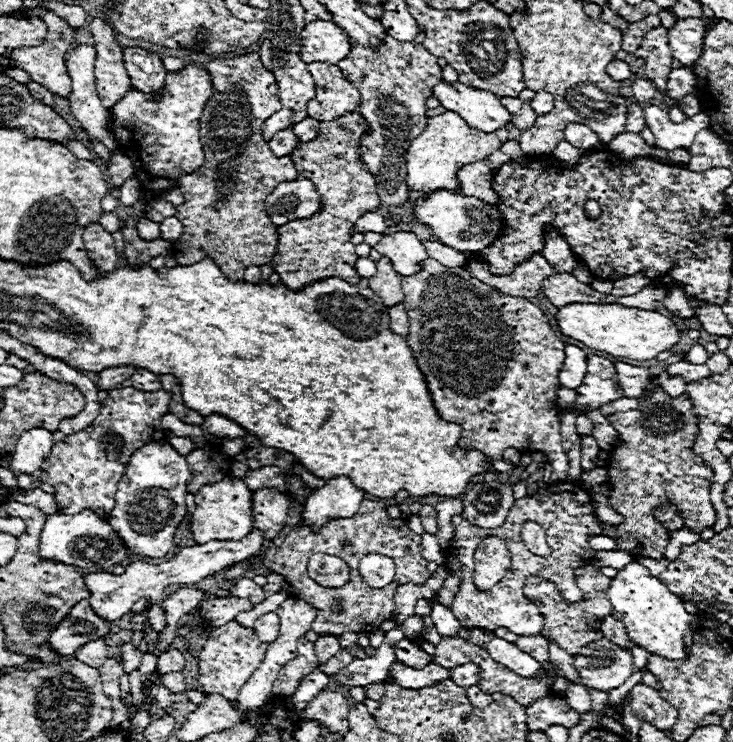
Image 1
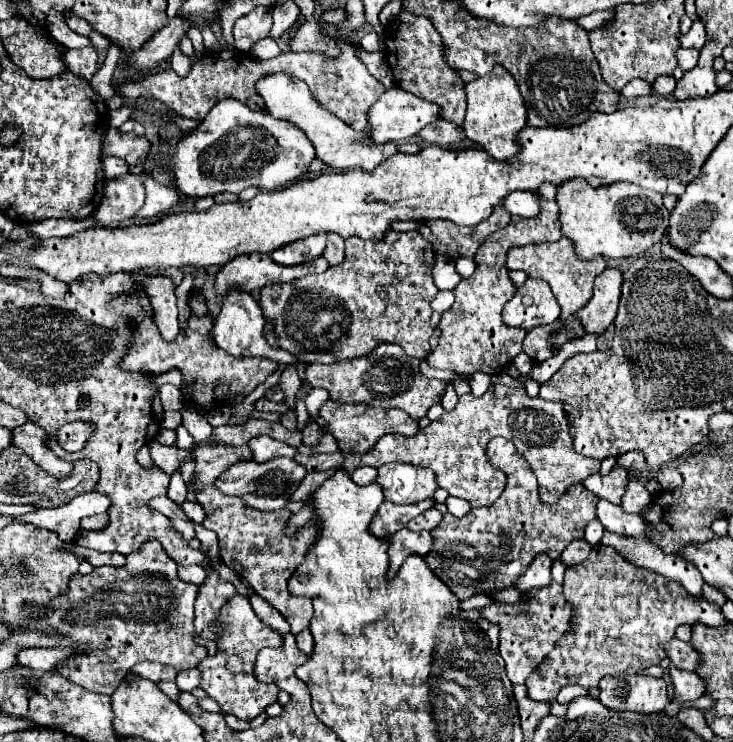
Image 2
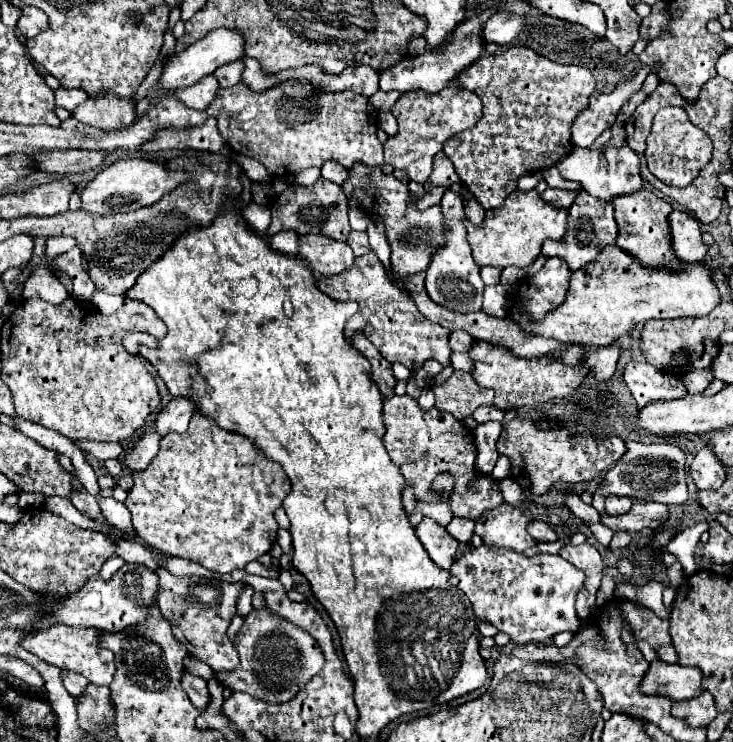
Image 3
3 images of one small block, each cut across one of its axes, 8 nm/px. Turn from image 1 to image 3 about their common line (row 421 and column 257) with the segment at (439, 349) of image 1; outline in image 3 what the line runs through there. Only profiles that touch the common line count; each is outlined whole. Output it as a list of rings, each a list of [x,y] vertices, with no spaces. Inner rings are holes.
[[[200,412],[192,416],[184,434],[166,434],[160,440],[160,452],[150,466],[132,474],[132,478],[134,486],[128,492],[124,506],[132,514],[132,524],[138,536],[166,554],[188,558],[220,574],[244,568],[250,560],[270,552],[278,538],[274,512],[290,492],[290,480],[280,464],[268,460],[246,436],[222,430]]]

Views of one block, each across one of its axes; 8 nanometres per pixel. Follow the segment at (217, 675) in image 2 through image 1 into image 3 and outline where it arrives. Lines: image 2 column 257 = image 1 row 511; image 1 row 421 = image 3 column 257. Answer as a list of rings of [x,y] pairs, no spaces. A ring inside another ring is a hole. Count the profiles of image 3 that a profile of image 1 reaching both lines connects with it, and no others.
[[[268,606],[252,610],[244,618],[244,626],[236,636],[236,650],[240,654],[240,666],[228,674],[218,674],[218,682],[222,686],[230,686],[232,690],[248,692],[268,704],[280,704],[292,700],[292,696],[302,690],[308,680],[312,680],[324,668],[324,654],[316,640],[296,628],[290,620],[280,620],[274,612],[268,612]]]

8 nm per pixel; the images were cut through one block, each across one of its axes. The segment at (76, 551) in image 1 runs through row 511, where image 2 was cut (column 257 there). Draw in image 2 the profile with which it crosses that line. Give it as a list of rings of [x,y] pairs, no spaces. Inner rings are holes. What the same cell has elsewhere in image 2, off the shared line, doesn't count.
[[[278,72],[278,74],[272,74],[272,76],[266,76],[266,78],[258,80],[256,90],[264,98],[264,102],[268,106],[268,112],[272,116],[290,120],[306,132],[306,136],[312,140],[312,144],[316,148],[316,158],[324,160],[330,168],[336,168],[336,170],[362,168],[366,172],[372,172],[372,168],[376,168],[378,164],[388,160],[388,156],[394,156],[398,152],[396,144],[374,144],[374,146],[364,144],[364,132],[354,132],[340,118],[332,116],[332,112],[328,112],[326,108],[320,108],[312,100],[308,86],[300,78]]]

